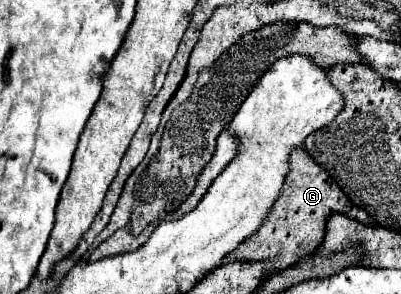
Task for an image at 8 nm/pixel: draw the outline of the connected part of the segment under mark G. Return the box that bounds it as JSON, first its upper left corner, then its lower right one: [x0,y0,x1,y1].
[222,147,364,275]

